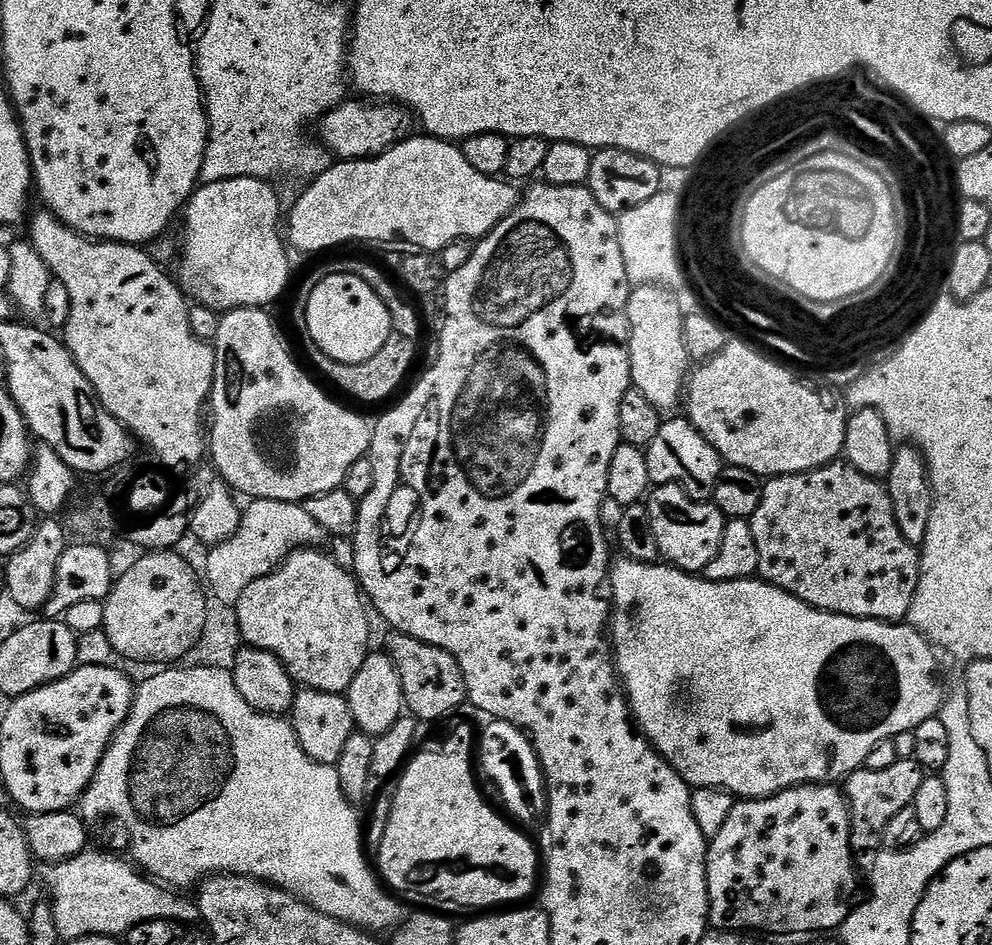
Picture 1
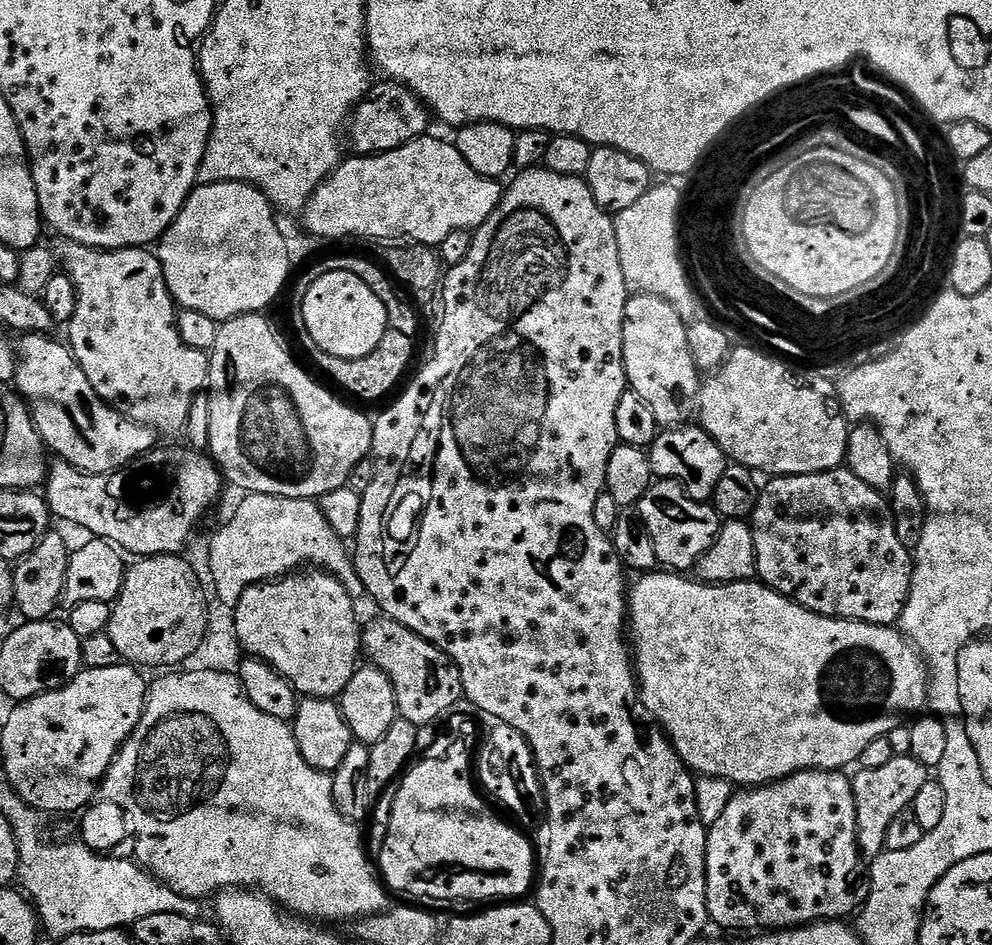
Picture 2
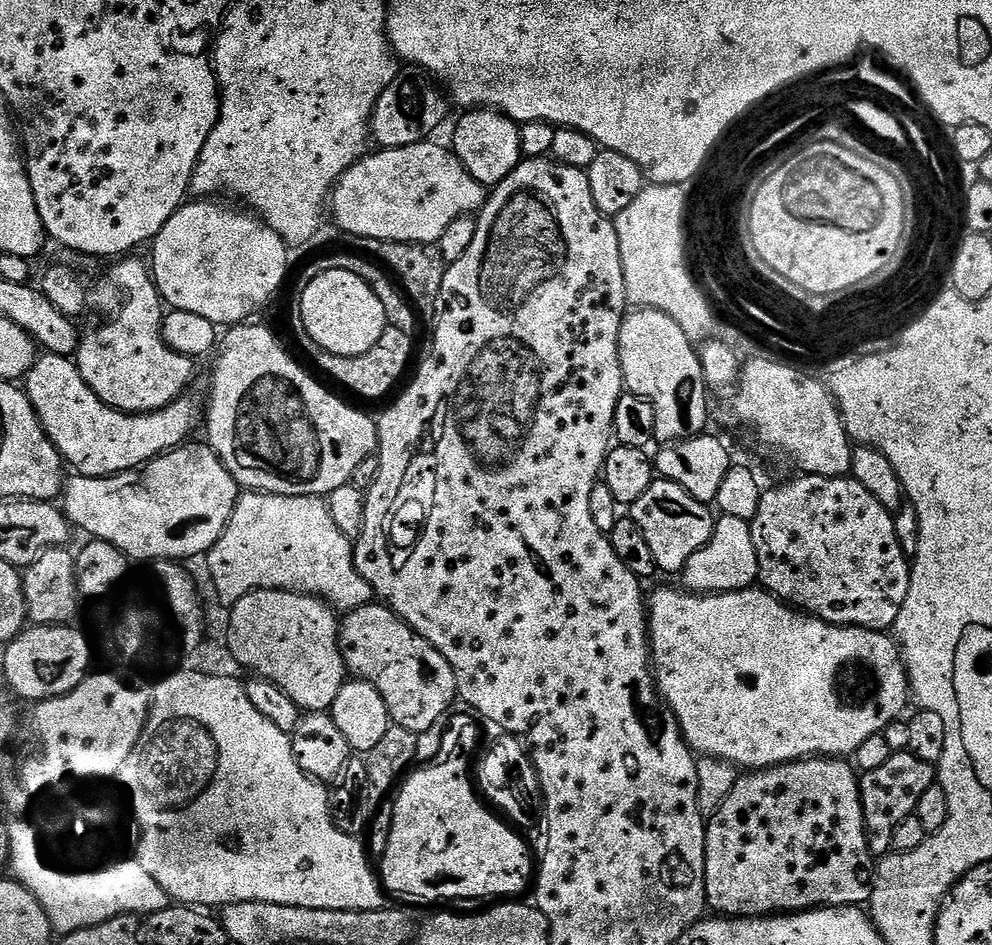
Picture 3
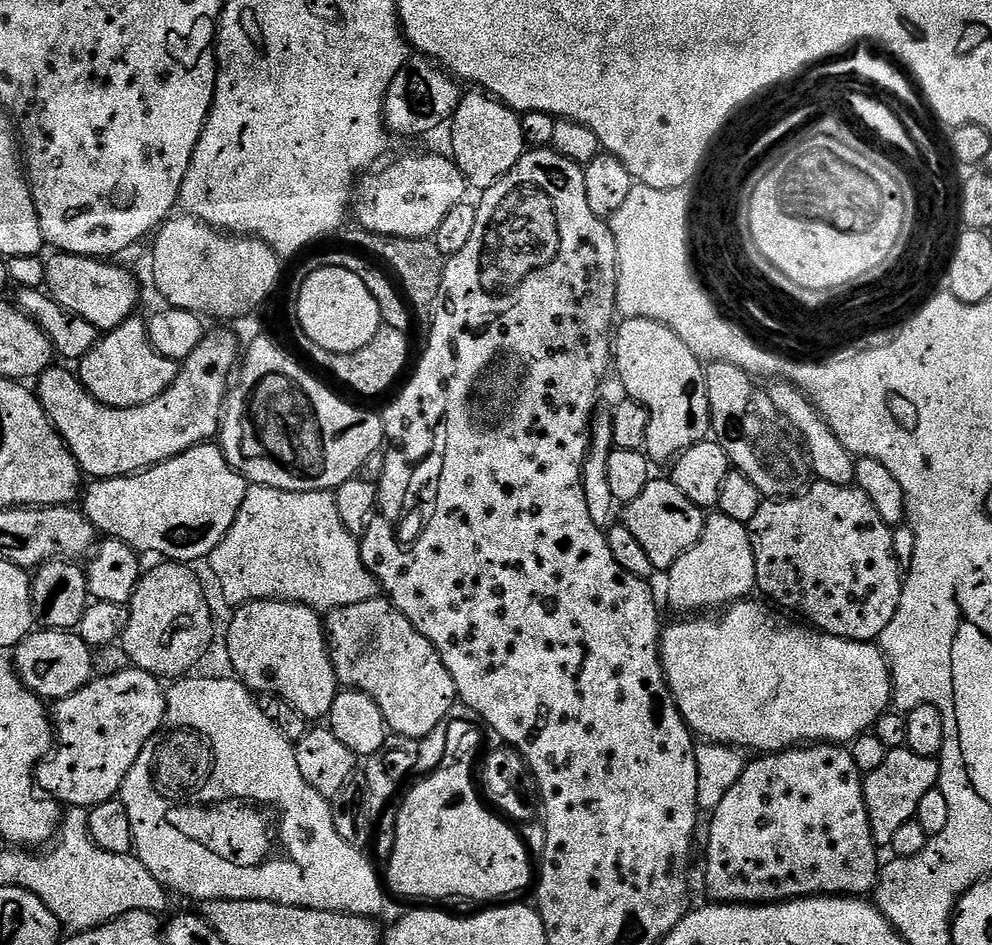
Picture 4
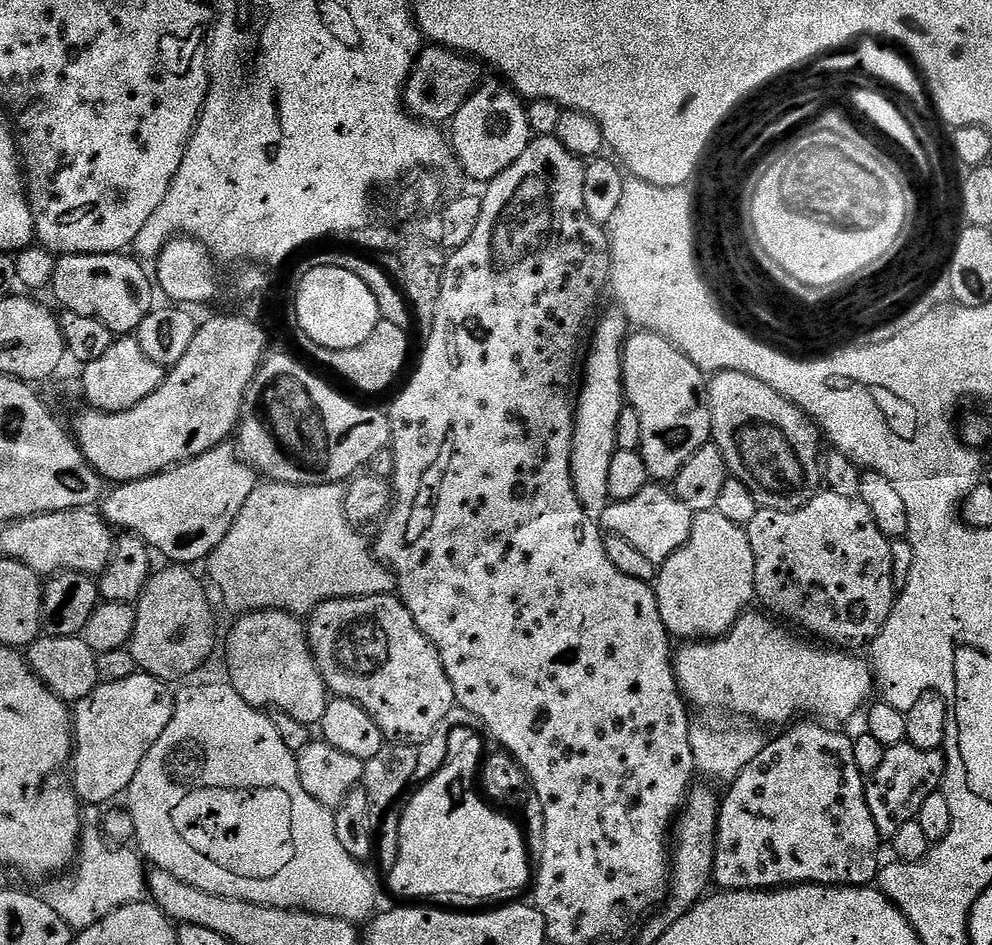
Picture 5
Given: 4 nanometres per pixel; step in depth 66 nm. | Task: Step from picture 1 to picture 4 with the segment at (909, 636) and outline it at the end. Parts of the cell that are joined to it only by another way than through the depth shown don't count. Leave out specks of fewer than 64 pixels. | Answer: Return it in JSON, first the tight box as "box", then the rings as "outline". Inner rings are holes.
{"box":[660,598,893,754],"outline":[[[745,598],[721,611],[719,614],[700,614],[695,618],[676,618],[672,625],[663,629],[660,637],[660,660],[664,663],[664,676],[668,680],[668,689],[676,700],[678,710],[684,716],[689,728],[697,737],[714,744],[727,744],[740,750],[753,748],[756,754],[785,752],[788,748],[807,745],[809,742],[827,742],[847,745],[857,736],[865,735],[875,729],[881,716],[889,711],[893,703],[892,674],[888,659],[884,657],[879,643],[866,640],[847,640],[830,636],[811,626],[805,626],[779,611],[773,610],[767,603],[755,604],[755,599]]]}

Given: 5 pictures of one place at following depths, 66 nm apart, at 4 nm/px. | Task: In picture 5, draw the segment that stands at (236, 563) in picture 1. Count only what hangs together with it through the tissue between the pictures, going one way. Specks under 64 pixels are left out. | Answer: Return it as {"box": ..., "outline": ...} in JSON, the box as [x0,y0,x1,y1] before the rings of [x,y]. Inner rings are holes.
{"box":[206,483,396,617],"outline":[[[257,483],[246,498],[246,506],[238,514],[234,526],[208,555],[206,567],[224,599],[235,614],[265,612],[273,608],[307,617],[327,600],[349,600],[355,596],[387,596],[396,592],[396,578],[374,555],[361,533],[346,518],[345,485]]]}

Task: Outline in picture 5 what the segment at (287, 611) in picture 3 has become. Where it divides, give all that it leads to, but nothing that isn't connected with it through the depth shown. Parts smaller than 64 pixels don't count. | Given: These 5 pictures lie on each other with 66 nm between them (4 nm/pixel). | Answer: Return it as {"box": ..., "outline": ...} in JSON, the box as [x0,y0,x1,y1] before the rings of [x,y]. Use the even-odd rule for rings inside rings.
{"box":[222,608,330,726],"outline":[[[268,608],[265,612],[246,612],[239,617],[240,620],[228,632],[228,641],[223,641],[222,652],[228,659],[228,676],[232,688],[250,702],[250,706],[261,710],[275,710],[284,713],[309,726],[319,725],[322,714],[326,714],[326,706],[330,693],[324,675],[316,667],[312,655],[312,648],[308,645],[310,635],[305,621],[291,612],[279,612]]]}

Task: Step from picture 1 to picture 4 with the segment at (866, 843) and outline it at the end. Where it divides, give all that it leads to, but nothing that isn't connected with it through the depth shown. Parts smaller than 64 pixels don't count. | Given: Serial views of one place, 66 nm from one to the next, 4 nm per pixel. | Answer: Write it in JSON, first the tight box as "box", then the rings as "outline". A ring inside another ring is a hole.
{"box":[864,747,940,845],"outline":[[[908,747],[893,748],[878,770],[864,776],[864,801],[870,818],[870,830],[877,845],[891,845],[895,832],[910,822],[918,810],[918,802],[940,782],[940,761],[934,756],[914,754]]]}

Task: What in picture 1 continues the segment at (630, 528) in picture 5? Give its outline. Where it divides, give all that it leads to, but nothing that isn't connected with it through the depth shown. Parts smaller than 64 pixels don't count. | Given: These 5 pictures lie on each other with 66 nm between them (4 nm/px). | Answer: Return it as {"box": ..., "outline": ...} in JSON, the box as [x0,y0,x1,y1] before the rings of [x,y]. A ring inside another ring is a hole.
{"box":[646,484,726,574],"outline":[[[676,484],[653,487],[646,503],[661,557],[671,567],[680,568],[683,572],[700,574],[707,570],[722,546],[726,523],[722,510],[718,510],[715,503],[692,500],[688,491]]]}

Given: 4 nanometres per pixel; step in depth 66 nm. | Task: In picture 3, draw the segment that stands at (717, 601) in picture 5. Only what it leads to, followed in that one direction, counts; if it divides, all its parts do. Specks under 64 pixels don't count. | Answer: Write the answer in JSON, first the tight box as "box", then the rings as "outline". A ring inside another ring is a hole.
{"box":[682,516,758,594],"outline":[[[720,516],[716,528],[712,532],[710,542],[686,562],[682,573],[683,587],[693,594],[711,594],[714,592],[737,592],[743,588],[751,588],[757,583],[758,554],[754,550],[752,525],[742,518]]]}

